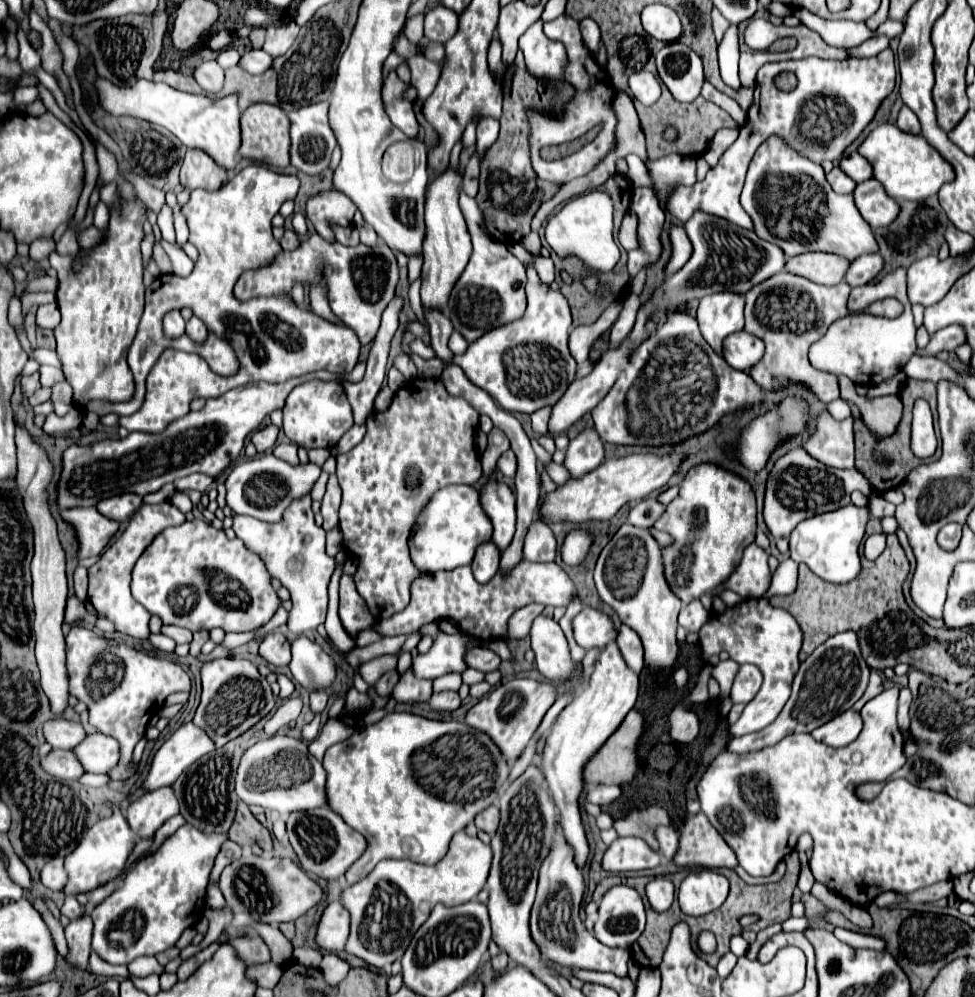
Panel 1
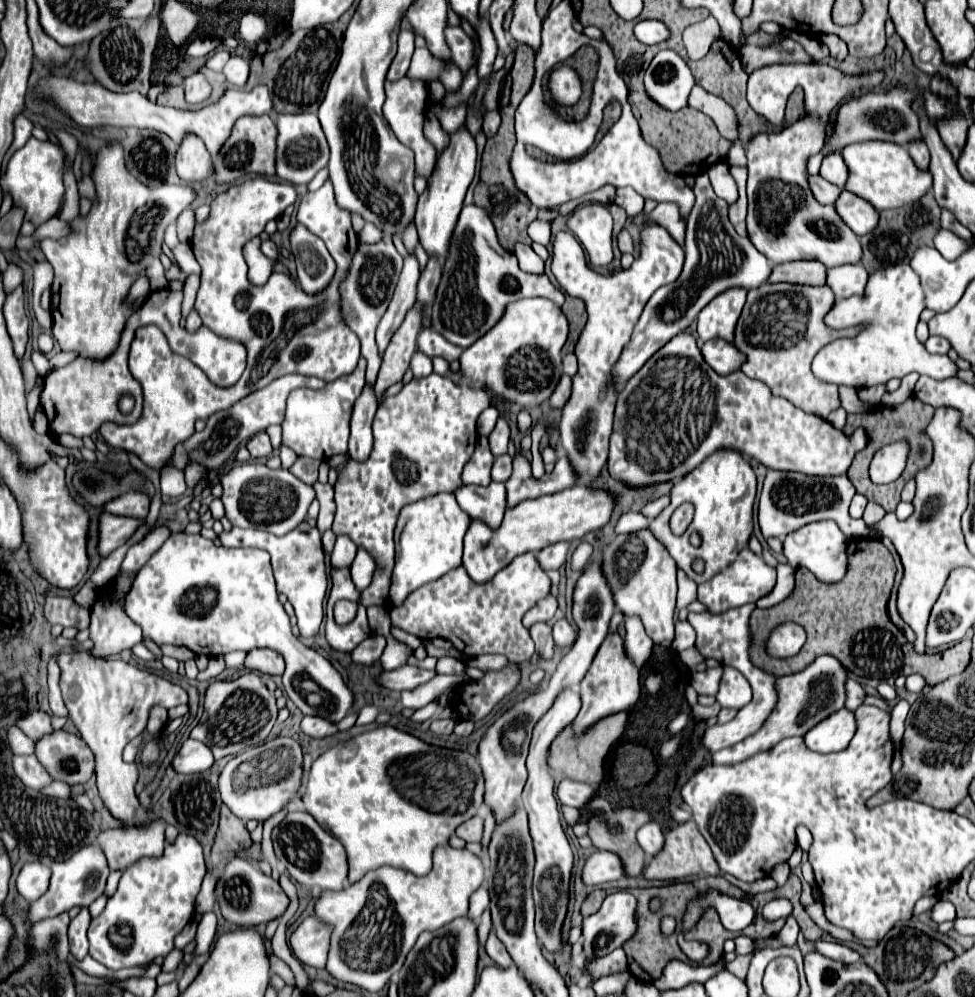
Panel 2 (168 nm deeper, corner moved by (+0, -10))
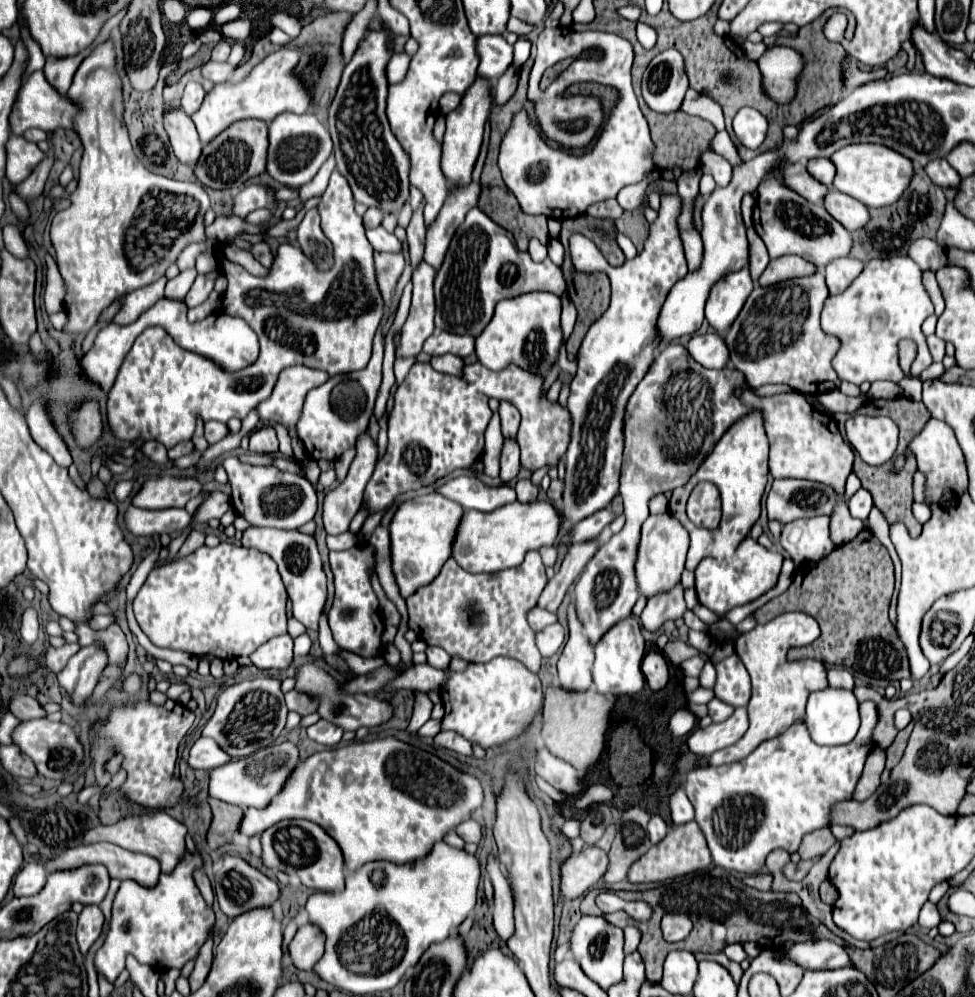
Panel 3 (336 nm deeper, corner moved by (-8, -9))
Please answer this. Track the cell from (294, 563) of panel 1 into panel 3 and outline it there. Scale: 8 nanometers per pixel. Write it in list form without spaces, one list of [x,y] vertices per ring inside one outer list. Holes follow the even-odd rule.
[[[248,528],[242,536],[242,546],[256,548],[260,552],[270,554],[270,558],[278,564],[278,572],[284,580],[284,586],[288,590],[294,618],[300,620],[308,630],[318,630],[318,618],[326,604],[326,574],[322,568],[322,560],[316,548],[316,540],[310,534],[300,532],[286,532],[276,528]]]

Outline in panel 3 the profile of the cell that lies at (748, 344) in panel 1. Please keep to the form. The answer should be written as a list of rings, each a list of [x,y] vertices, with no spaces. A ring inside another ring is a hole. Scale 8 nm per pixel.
[[[694,334],[686,346],[690,356],[704,368],[724,368],[728,364],[728,348],[718,334]]]

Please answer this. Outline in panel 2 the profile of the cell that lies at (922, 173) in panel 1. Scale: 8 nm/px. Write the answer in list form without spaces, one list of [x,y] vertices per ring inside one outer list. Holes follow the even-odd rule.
[[[862,141],[862,143],[852,143],[842,149],[842,157],[850,169],[850,177],[846,183],[846,189],[852,193],[860,195],[862,199],[870,201],[878,211],[884,209],[898,209],[898,205],[908,205],[910,201],[918,201],[918,197],[924,197],[932,189],[932,177],[930,171],[918,169],[914,165],[914,159],[910,157],[908,149],[904,145],[894,145],[888,141]]]

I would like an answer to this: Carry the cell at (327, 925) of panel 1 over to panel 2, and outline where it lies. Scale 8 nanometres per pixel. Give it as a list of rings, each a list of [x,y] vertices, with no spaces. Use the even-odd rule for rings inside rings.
[[[306,917],[290,937],[294,955],[310,967],[326,967],[330,951],[330,925],[322,925],[318,917]]]

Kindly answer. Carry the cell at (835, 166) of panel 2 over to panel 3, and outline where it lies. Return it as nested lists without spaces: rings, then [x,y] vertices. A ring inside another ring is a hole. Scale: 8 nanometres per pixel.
[[[828,158],[808,160],[806,168],[808,168],[810,176],[814,176],[814,180],[818,180],[818,182],[822,182],[822,184],[828,184],[828,186],[830,186],[830,182],[834,180],[836,168],[834,168],[834,164],[832,164]]]

